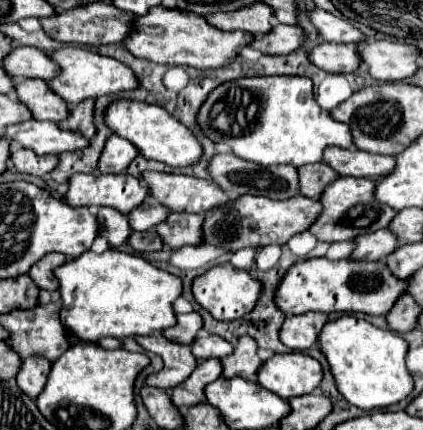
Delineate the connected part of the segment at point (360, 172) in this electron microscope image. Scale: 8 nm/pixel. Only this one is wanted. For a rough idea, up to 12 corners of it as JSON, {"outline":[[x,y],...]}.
{"outline":[[326,148],[324,164],[340,176],[376,178],[394,168],[392,156]]}

